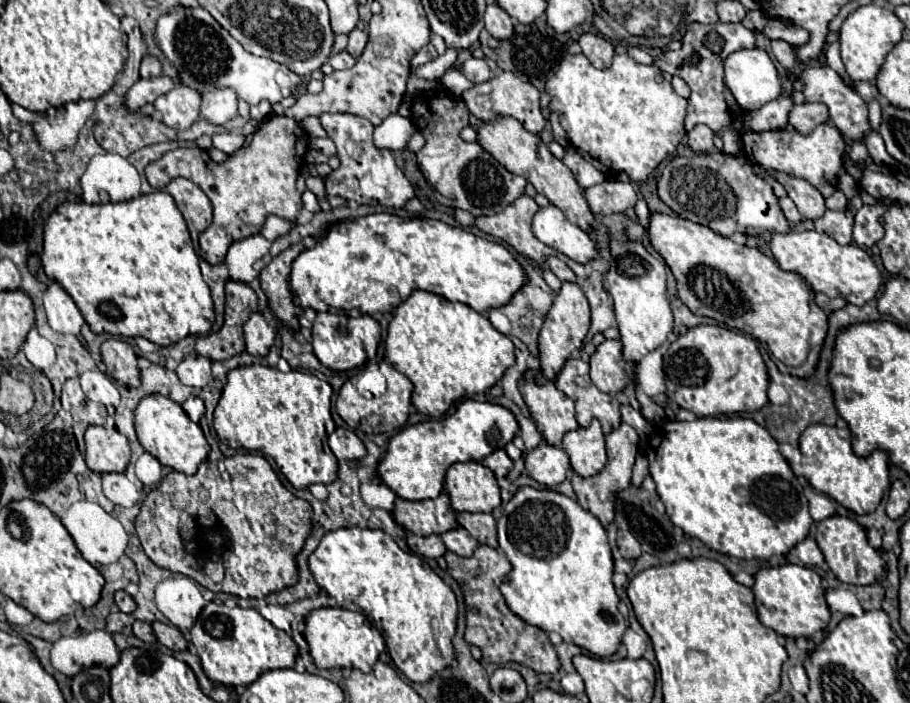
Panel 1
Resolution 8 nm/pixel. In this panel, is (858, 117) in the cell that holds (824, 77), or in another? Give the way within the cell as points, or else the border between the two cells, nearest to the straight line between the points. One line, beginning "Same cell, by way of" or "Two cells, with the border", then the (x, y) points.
Same cell, by way of (849, 97)

